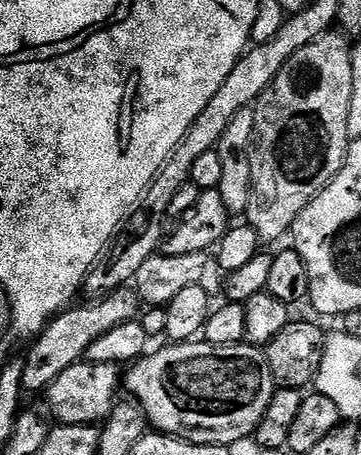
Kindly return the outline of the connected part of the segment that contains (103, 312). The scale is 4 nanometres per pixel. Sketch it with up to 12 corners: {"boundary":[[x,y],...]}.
{"boundary":[[133,286],[54,316],[24,357],[23,389],[44,393],[91,342],[137,320]]}

